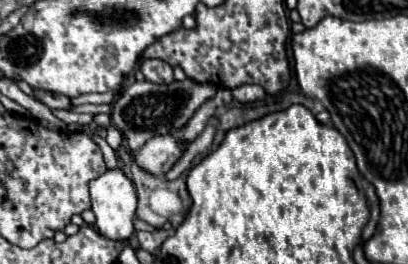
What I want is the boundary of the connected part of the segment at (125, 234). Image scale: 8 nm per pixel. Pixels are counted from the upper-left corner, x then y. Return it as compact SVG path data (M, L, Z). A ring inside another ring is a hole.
M115 168L115 170L107 170L97 180L93 180L89 188L91 188L93 212L97 216L95 226L99 234L103 234L103 238L107 240L119 240L119 242L129 240L131 234L135 232L133 220L135 220L135 208L137 208L137 192L133 188L133 182L123 174L121 168Z

